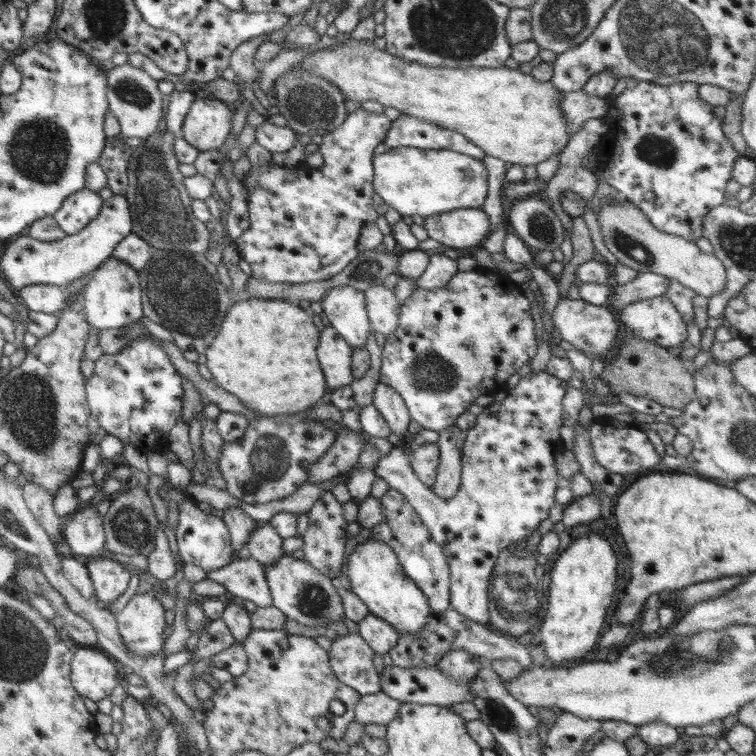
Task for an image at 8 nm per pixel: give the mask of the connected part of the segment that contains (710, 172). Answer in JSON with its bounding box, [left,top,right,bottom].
[596,79,739,242]

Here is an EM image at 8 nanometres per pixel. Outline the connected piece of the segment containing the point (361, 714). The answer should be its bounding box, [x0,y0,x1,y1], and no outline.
[355,691,400,725]

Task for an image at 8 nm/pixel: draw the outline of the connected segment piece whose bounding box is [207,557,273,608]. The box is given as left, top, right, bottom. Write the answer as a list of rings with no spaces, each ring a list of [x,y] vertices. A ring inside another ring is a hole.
[[[254,558],[233,559],[226,567],[208,572],[207,579],[211,579],[213,582],[224,585],[224,587],[226,587],[226,591],[232,595],[239,597],[244,601],[253,602],[260,608],[268,608],[273,606],[270,587],[268,587],[268,582],[266,579],[265,565],[258,562],[258,560]]]

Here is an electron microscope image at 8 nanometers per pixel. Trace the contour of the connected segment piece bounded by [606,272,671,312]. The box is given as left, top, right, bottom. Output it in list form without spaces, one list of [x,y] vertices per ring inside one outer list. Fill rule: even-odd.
[[[638,273],[634,280],[629,280],[626,284],[612,284],[612,294],[606,307],[613,312],[618,312],[636,301],[662,296],[665,294],[670,281],[670,277],[661,274]]]

